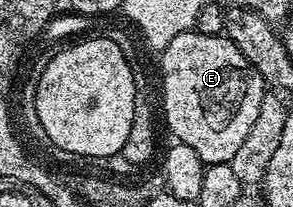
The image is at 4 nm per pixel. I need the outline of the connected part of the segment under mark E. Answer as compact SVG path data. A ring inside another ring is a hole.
M188 32L177 36L161 52L163 58L163 114L178 141L189 144L204 164L230 162L243 143L265 93L263 77L231 42L230 37Z

